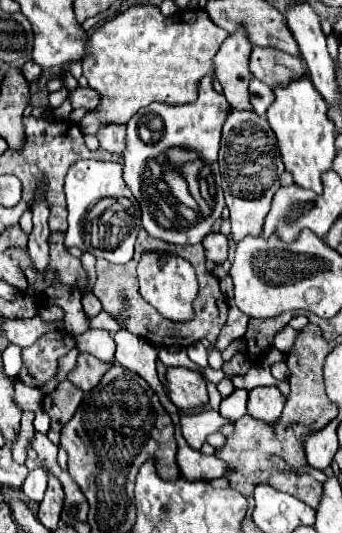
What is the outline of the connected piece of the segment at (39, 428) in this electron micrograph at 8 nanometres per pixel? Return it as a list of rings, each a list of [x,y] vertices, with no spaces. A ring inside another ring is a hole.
[[[39,409],[35,412],[33,425],[37,432],[47,434],[50,429],[50,418],[42,409]]]

